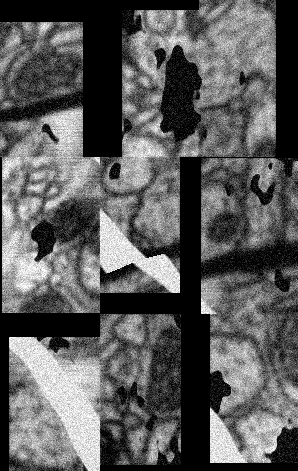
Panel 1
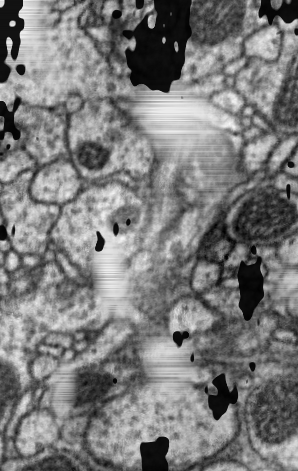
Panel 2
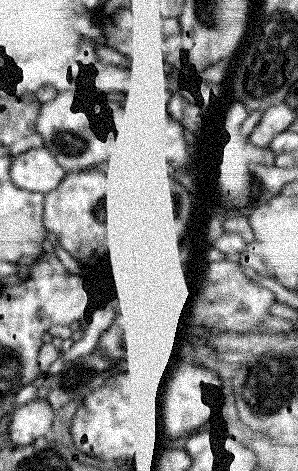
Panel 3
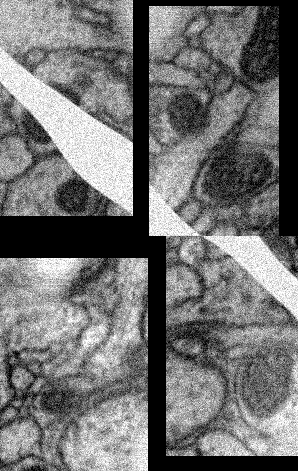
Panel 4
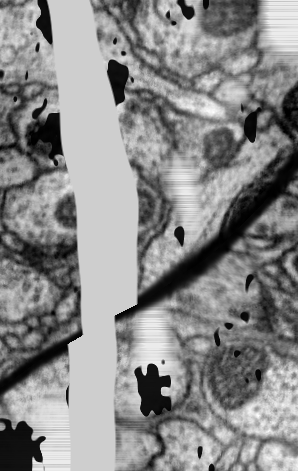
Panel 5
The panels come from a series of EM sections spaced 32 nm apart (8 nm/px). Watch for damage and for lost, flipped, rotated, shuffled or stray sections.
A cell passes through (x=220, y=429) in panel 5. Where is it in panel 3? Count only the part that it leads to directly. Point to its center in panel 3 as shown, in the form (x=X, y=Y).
(x=263, y=448)

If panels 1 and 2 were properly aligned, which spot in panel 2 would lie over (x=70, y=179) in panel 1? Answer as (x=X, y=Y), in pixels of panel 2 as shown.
(x=84, y=351)

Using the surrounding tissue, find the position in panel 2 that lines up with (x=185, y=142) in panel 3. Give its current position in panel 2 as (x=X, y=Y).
(x=157, y=156)

